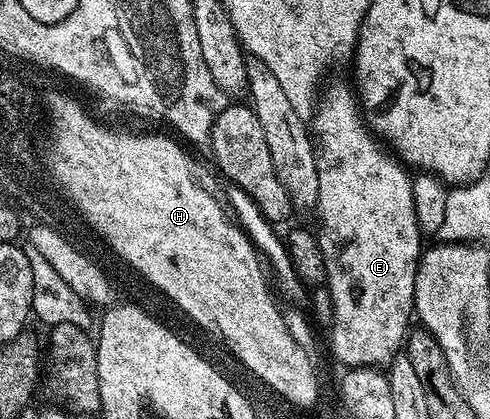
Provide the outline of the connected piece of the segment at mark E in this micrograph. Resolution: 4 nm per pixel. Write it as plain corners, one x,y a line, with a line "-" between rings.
332,83
319,92
312,109
310,134
318,165
318,201
314,211
320,214
318,234
322,257
326,257
326,286
334,301
332,351
348,369
384,365
401,350
410,331
408,322
414,319
414,281
422,254
422,232
414,217
413,176
370,130
357,92
344,83

